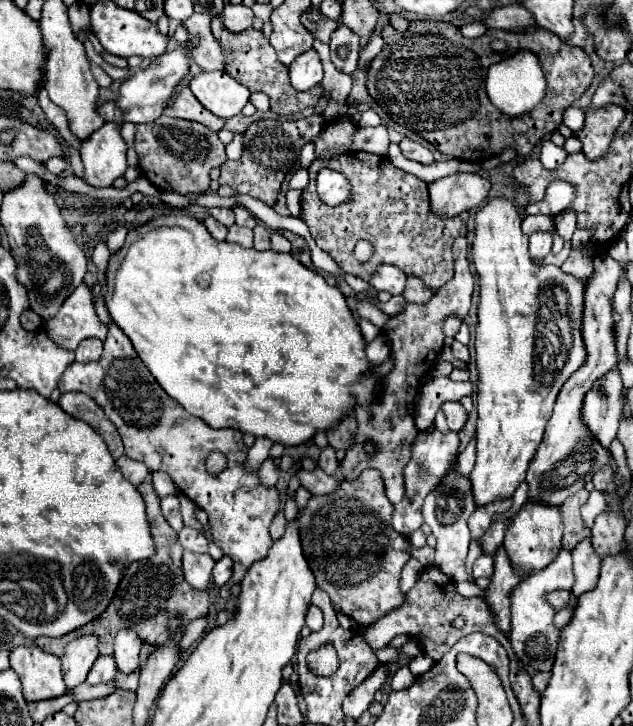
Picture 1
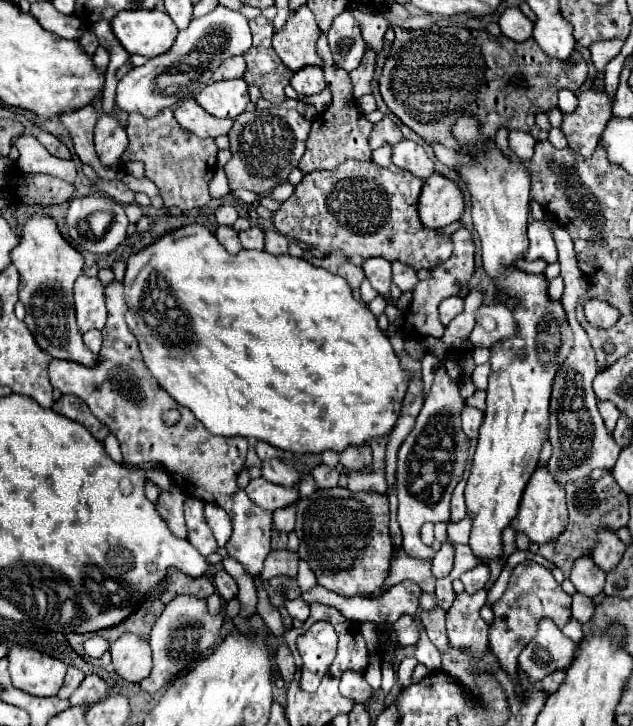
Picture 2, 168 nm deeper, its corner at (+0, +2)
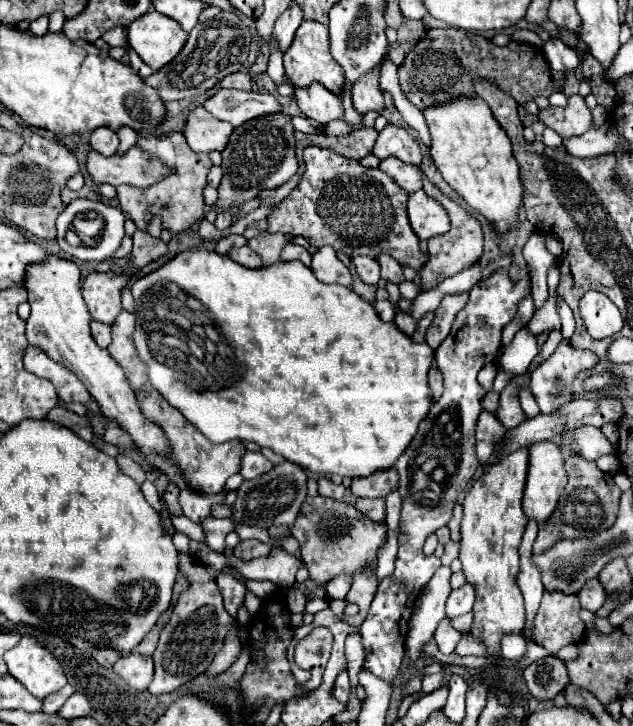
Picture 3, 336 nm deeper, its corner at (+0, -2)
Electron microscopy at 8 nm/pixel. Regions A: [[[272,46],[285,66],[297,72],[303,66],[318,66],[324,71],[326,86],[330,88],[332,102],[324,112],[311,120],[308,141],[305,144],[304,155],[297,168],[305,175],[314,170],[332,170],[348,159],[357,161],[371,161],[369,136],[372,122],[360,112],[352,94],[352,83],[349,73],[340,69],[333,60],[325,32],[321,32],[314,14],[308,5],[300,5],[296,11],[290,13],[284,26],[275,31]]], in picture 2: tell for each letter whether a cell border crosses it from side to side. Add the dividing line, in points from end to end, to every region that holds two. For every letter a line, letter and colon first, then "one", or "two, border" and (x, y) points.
A: two, border (321, 32), (316, 40), (316, 53), (320, 59), (321, 66)

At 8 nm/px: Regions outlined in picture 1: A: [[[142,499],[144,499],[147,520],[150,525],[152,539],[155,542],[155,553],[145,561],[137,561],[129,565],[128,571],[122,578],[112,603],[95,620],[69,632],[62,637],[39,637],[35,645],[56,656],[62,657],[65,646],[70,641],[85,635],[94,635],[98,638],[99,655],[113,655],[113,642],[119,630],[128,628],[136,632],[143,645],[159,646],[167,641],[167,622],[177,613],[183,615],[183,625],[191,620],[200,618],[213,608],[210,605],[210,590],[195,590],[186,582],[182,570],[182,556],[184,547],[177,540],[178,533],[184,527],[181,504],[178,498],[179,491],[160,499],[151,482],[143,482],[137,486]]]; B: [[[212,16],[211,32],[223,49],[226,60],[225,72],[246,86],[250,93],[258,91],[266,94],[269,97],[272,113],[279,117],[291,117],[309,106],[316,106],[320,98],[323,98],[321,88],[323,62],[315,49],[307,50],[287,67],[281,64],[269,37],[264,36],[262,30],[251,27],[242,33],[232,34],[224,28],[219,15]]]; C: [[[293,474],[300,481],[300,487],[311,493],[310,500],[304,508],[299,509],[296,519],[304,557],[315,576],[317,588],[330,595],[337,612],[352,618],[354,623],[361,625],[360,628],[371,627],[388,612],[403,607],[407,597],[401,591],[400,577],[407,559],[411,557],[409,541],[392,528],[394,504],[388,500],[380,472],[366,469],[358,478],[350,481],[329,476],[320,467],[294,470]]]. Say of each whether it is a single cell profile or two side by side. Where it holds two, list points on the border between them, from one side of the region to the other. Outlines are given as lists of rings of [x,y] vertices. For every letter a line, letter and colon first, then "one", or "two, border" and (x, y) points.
A: two, border (161, 499), (160, 511), (167, 523), (177, 533)
B: two, border (289, 67), (289, 83), (295, 89), (304, 91), (314, 85), (320, 85)
C: two, border (340, 478), (338, 485), (333, 491), (325, 494), (311, 495)

